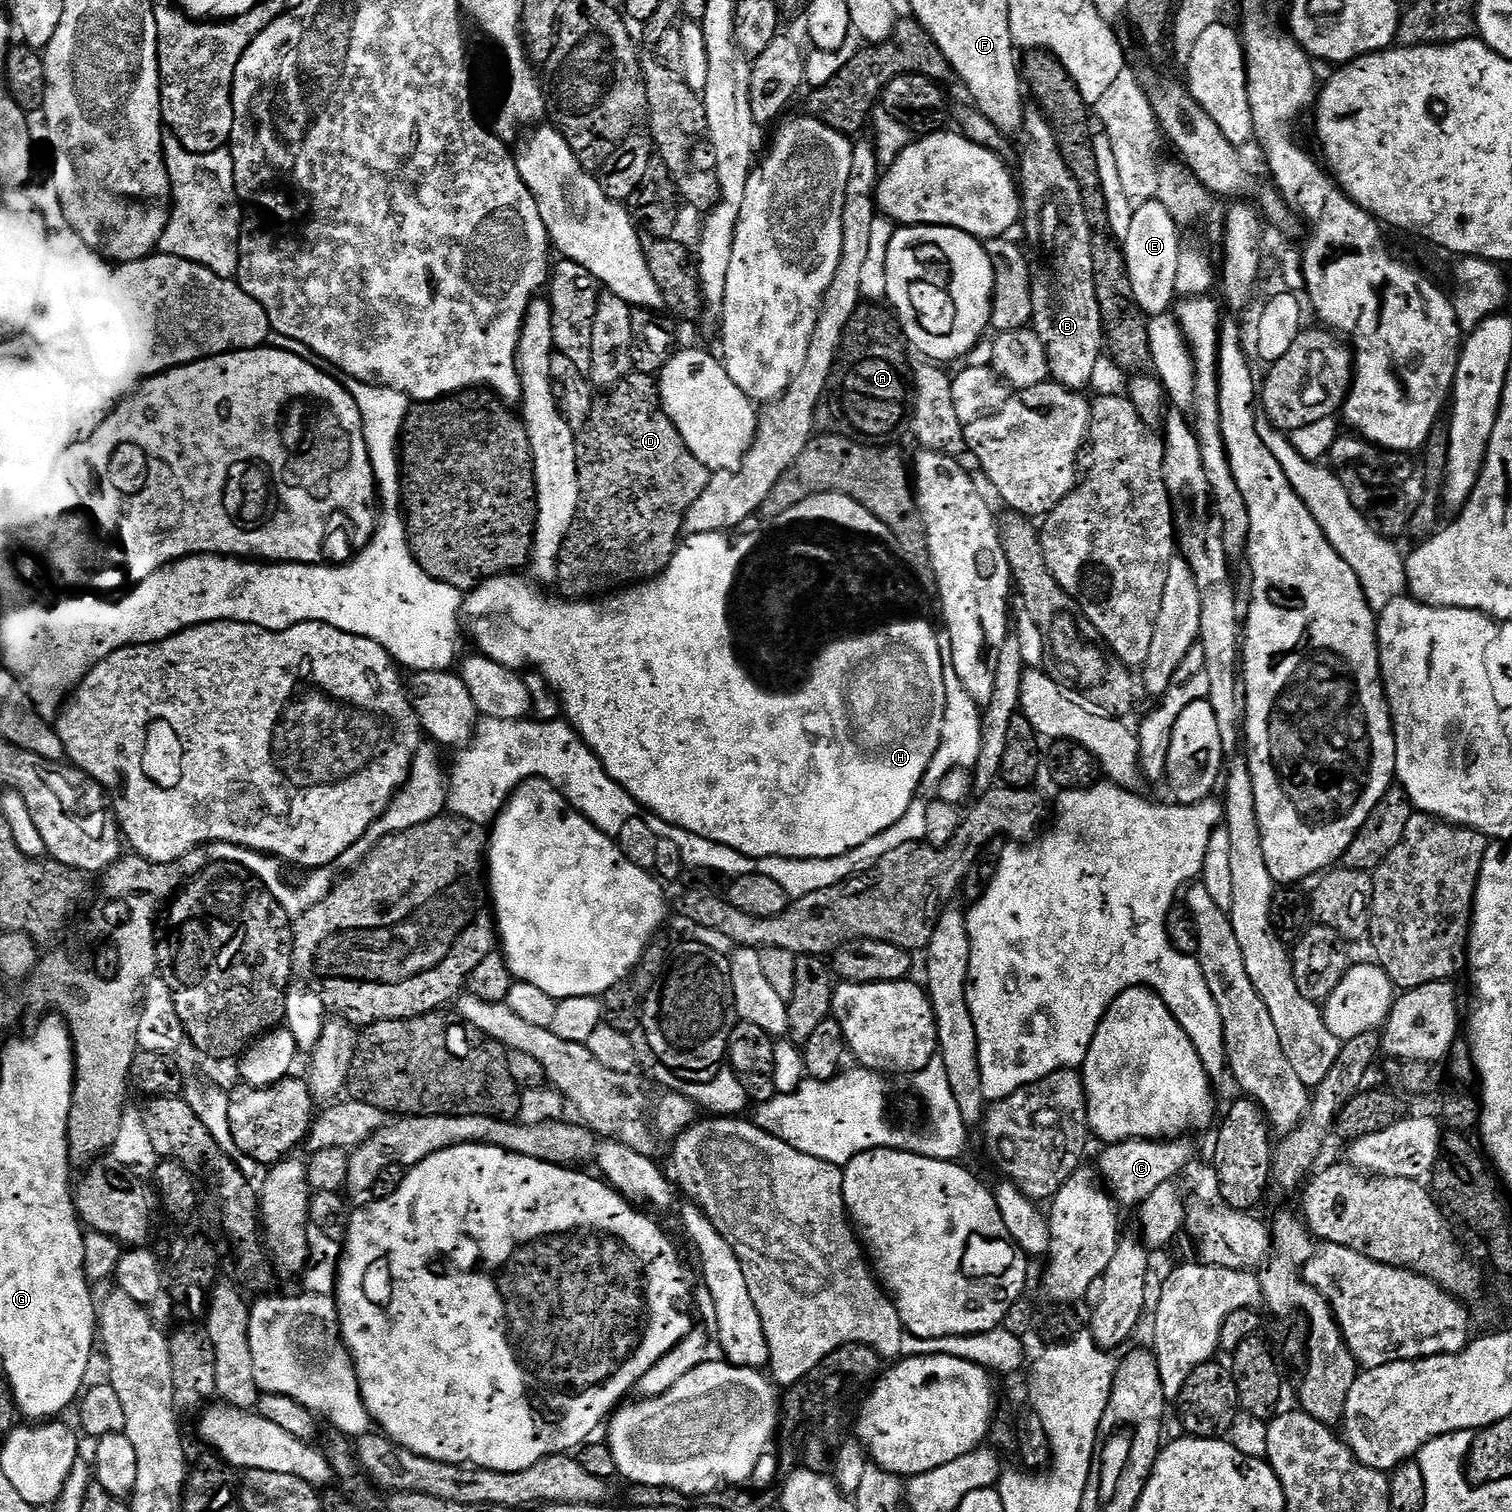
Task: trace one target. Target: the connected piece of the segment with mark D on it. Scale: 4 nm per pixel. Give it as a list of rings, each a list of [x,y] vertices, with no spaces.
[[[634,370],[605,396],[608,396],[605,400],[597,399],[593,403],[592,413],[589,414],[588,423],[583,429],[582,443],[578,448],[580,454],[580,509],[574,526],[564,543],[564,549],[560,552],[560,575],[558,577],[558,588],[561,588],[565,592],[561,593],[568,598],[596,598],[601,594],[623,589],[625,586],[636,586],[641,582],[657,579],[660,573],[667,570],[668,563],[674,558],[684,532],[684,515],[688,513],[690,506],[694,506],[694,502],[698,502],[698,494],[702,494],[702,490],[706,490],[710,475],[708,468],[702,466],[702,462],[698,462],[698,458],[694,458],[694,454],[686,446],[682,434],[678,434],[674,422],[670,422],[660,401],[656,376],[647,376]]]

